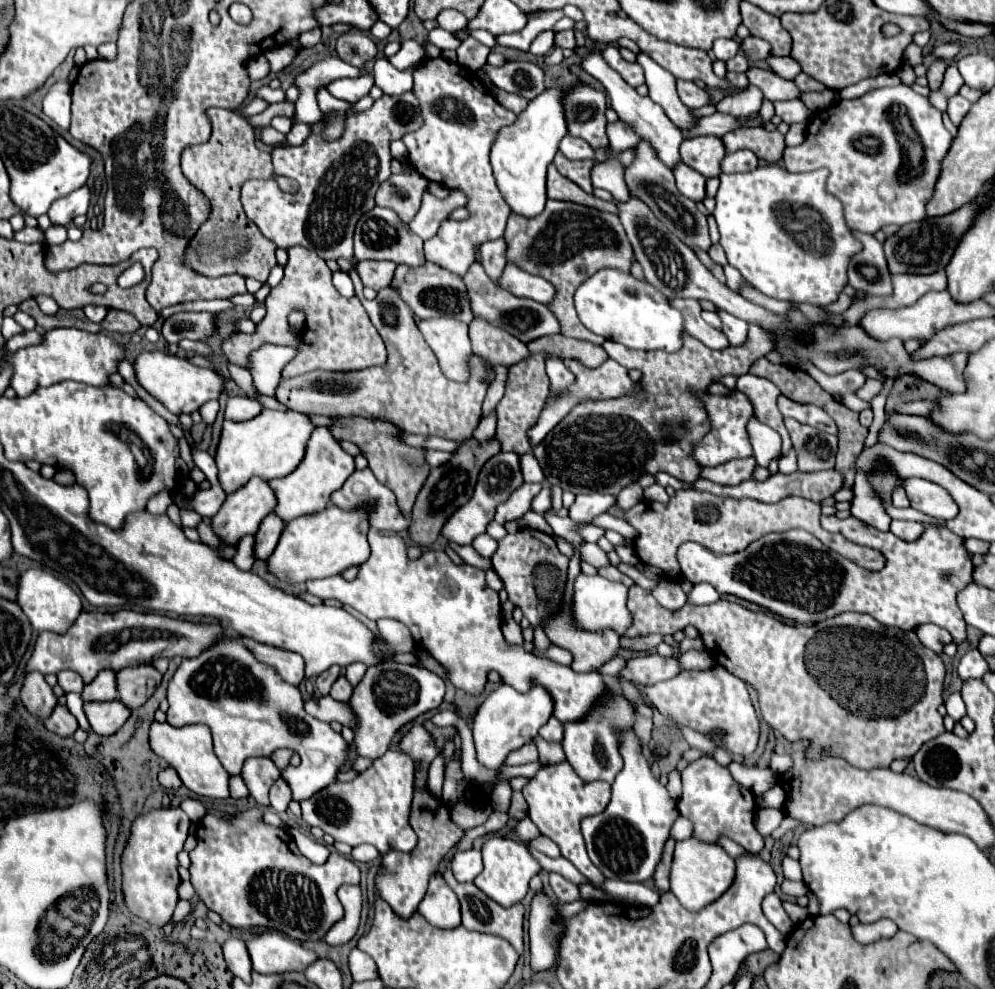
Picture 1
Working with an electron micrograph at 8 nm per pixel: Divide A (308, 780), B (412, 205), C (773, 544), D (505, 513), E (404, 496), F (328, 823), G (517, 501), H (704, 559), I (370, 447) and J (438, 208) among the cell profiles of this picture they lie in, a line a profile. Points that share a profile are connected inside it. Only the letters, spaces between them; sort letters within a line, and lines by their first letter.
A
B
C H
D G
E I
F
J

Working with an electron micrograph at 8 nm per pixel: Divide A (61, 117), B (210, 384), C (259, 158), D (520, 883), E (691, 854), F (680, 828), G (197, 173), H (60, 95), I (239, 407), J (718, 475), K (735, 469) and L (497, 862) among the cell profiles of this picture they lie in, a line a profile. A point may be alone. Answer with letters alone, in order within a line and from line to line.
A H
B
C G
D L
E
F
I
J K

